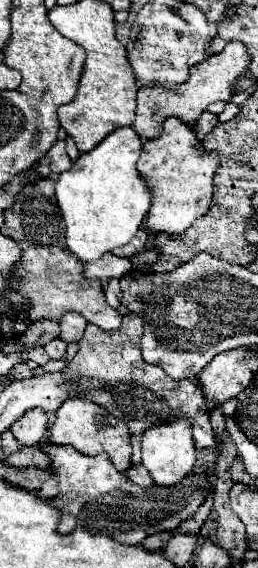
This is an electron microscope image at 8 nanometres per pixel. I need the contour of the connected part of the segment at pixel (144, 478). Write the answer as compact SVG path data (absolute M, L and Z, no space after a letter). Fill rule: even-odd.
M131 465L131 469L127 471L127 475L139 487L153 487L153 479L147 475L147 471L141 465Z

